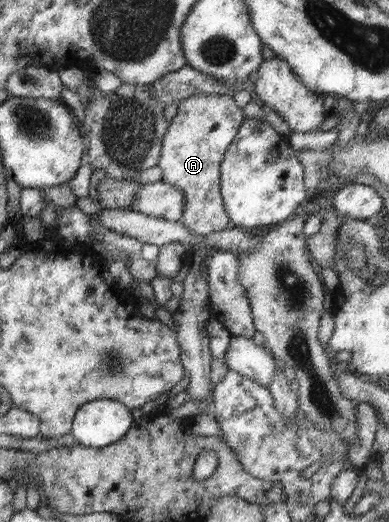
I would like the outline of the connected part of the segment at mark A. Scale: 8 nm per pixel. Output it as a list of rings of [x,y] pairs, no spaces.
[[[230,93],[189,95],[185,100],[179,100],[178,113],[170,122],[170,127],[162,139],[162,155],[157,165],[162,170],[162,182],[175,186],[184,194],[186,203],[181,222],[199,238],[231,226],[231,219],[224,208],[221,195],[220,165],[245,119],[243,109],[234,102]]]

